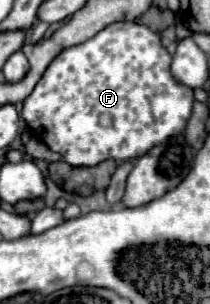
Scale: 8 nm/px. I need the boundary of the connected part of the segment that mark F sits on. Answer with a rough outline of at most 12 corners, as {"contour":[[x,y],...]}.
{"contour":[[116,22],[62,50],[22,118],[70,166],[184,132],[160,34]]}

